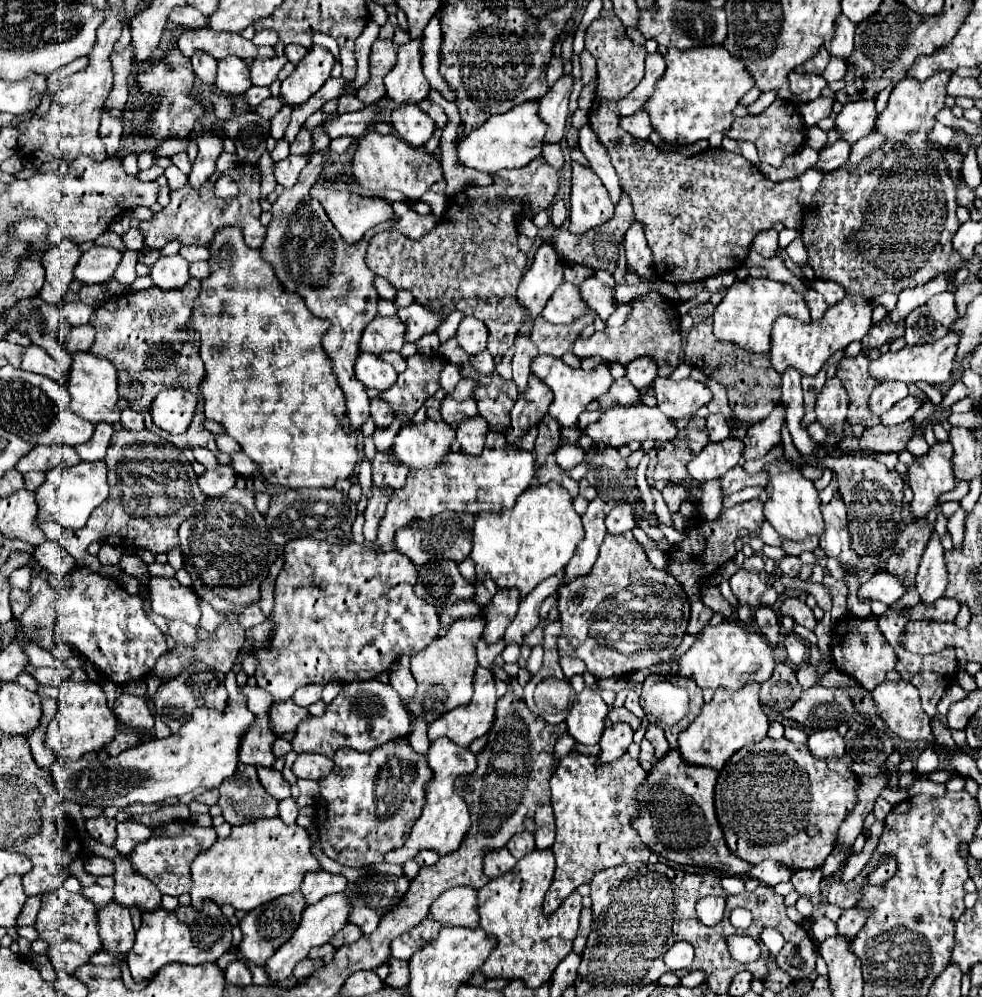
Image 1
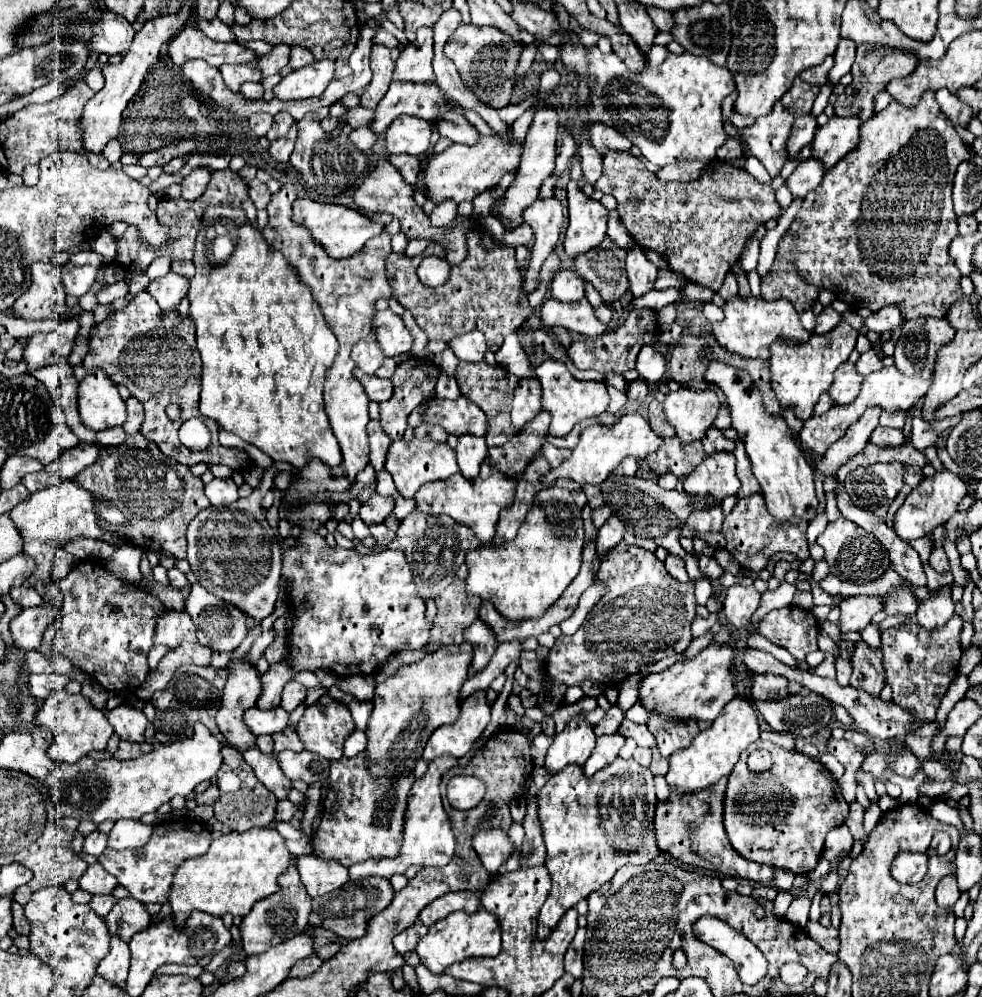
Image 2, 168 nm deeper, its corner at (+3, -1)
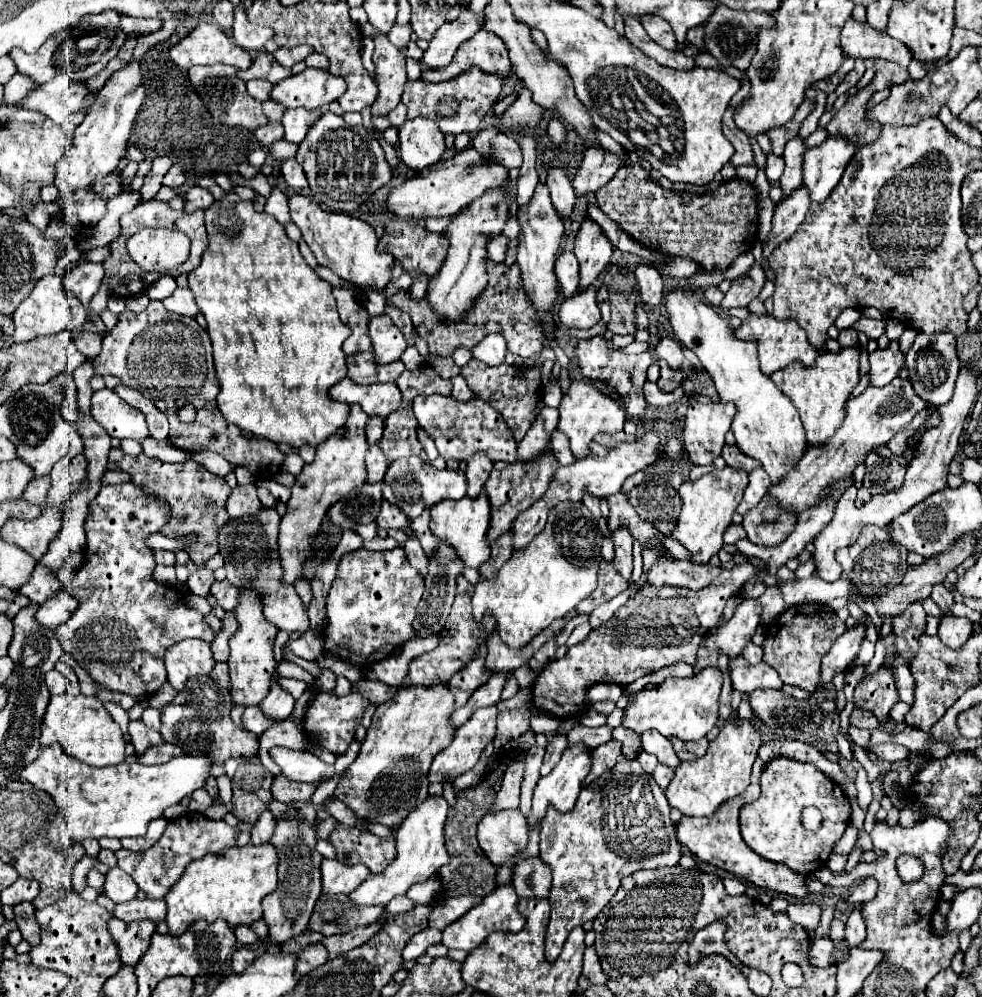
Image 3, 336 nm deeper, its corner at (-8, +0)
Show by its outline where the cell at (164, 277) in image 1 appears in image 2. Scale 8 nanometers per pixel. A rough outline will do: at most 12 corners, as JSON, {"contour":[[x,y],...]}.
{"contour":[[176,272],[152,280],[148,292],[162,310],[176,310],[188,278]]}

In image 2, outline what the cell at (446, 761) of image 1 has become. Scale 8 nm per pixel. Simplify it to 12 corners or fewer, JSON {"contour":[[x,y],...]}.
{"contour":[[428,764],[408,796],[404,844],[396,858],[350,866],[350,878],[390,878],[408,864],[446,866],[456,838],[440,780],[458,766]]}

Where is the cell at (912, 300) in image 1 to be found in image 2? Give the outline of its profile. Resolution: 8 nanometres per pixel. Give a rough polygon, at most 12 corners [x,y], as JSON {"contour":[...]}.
{"contour":[[898,306],[874,312],[864,326],[878,334],[904,324]]}

